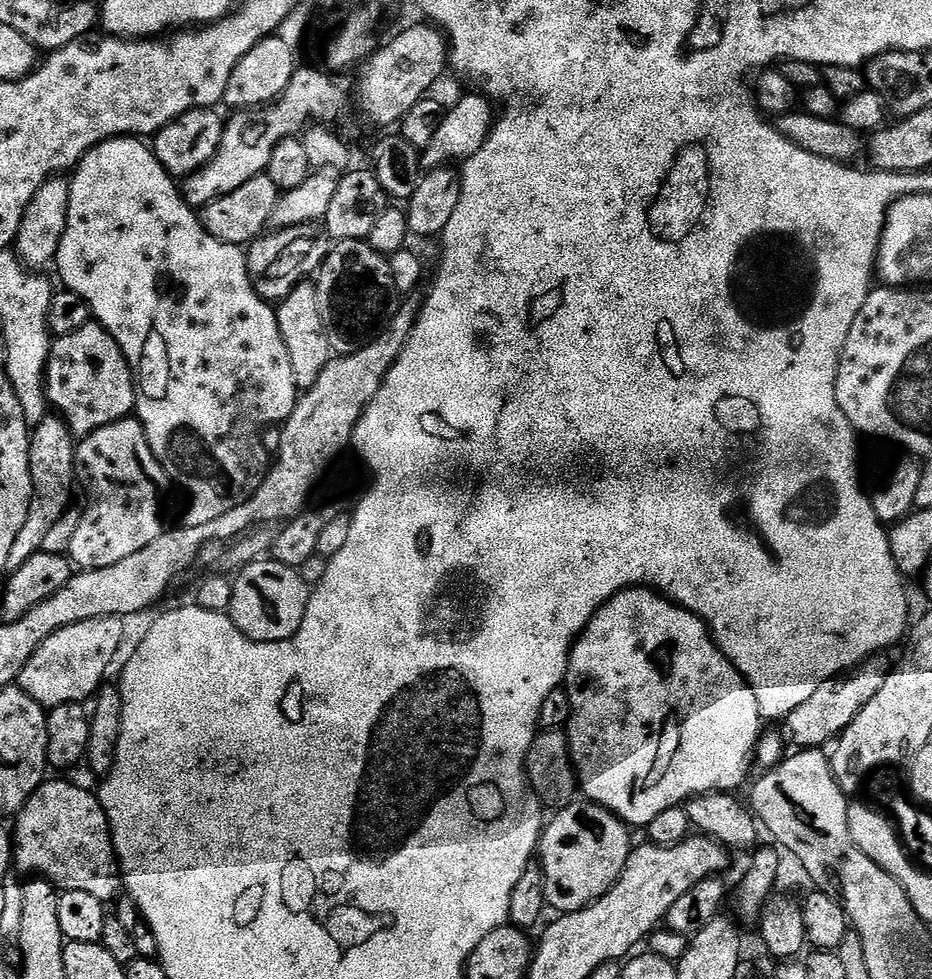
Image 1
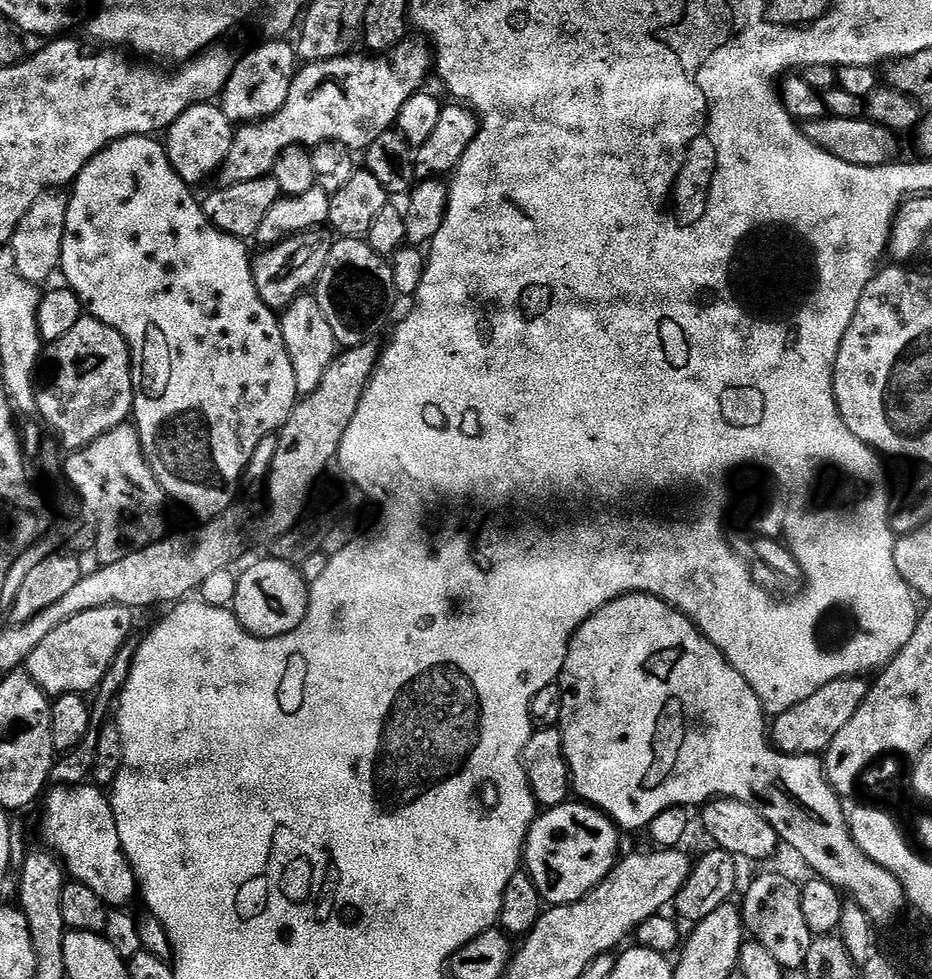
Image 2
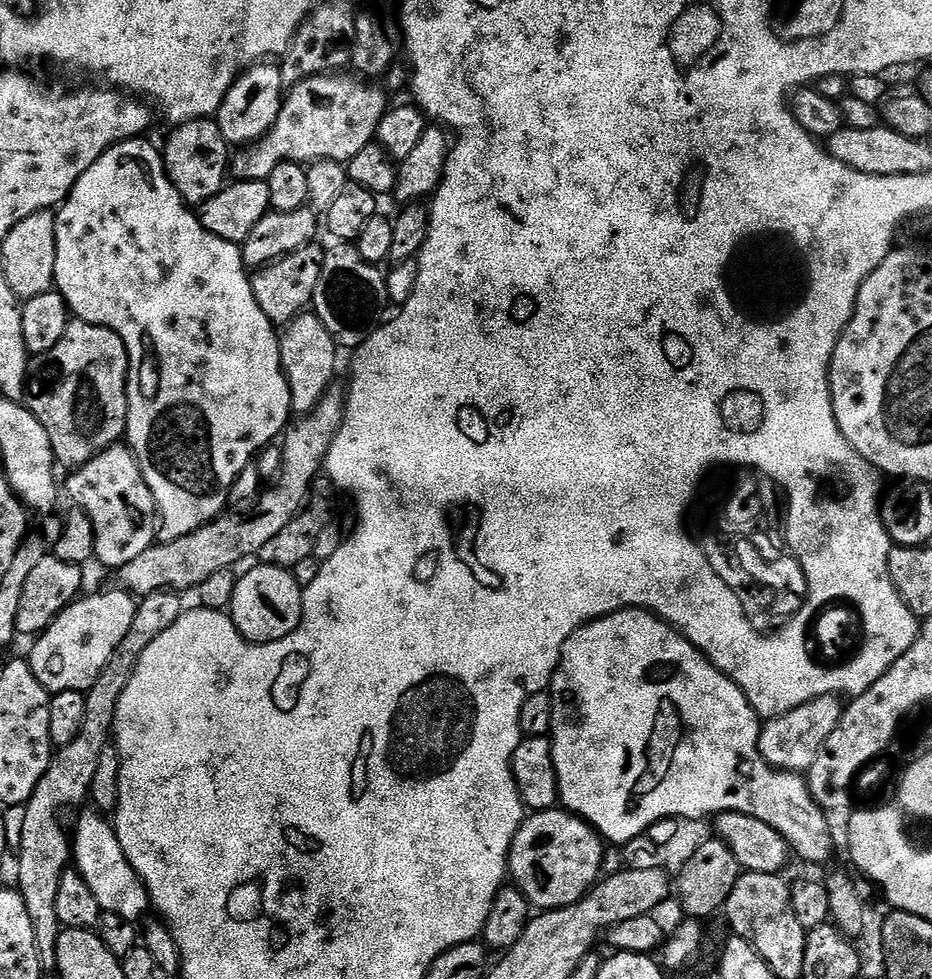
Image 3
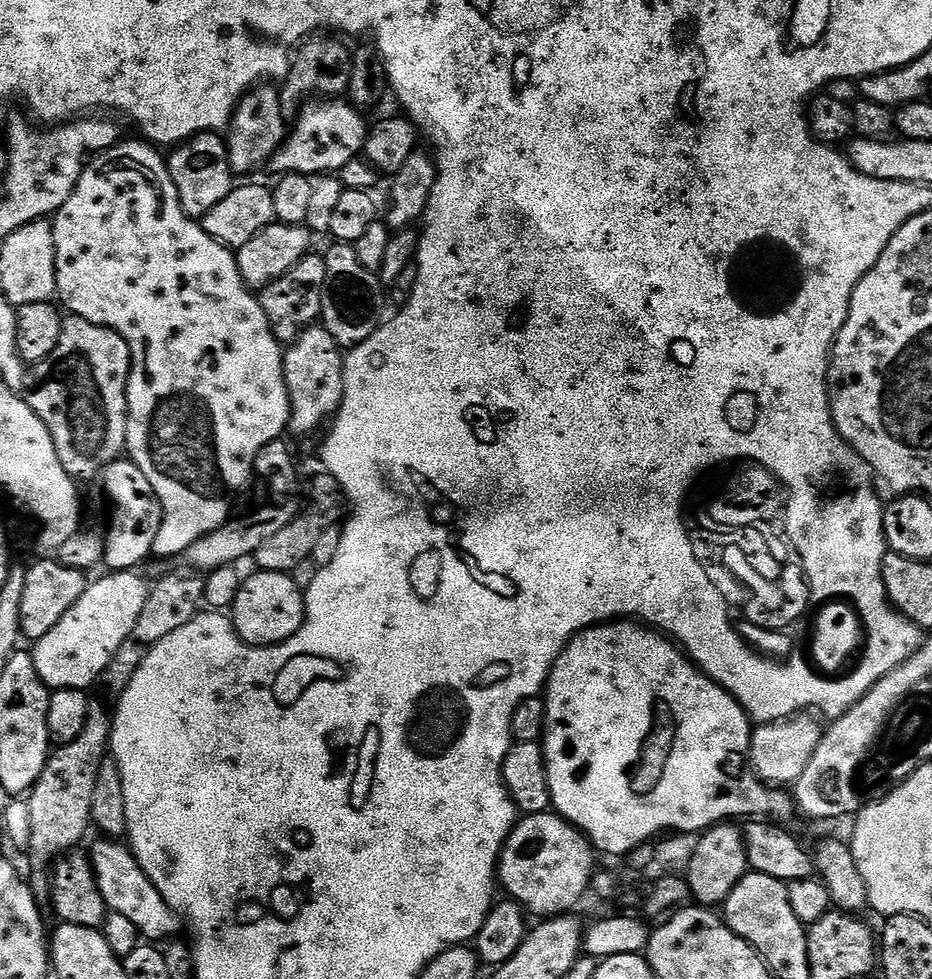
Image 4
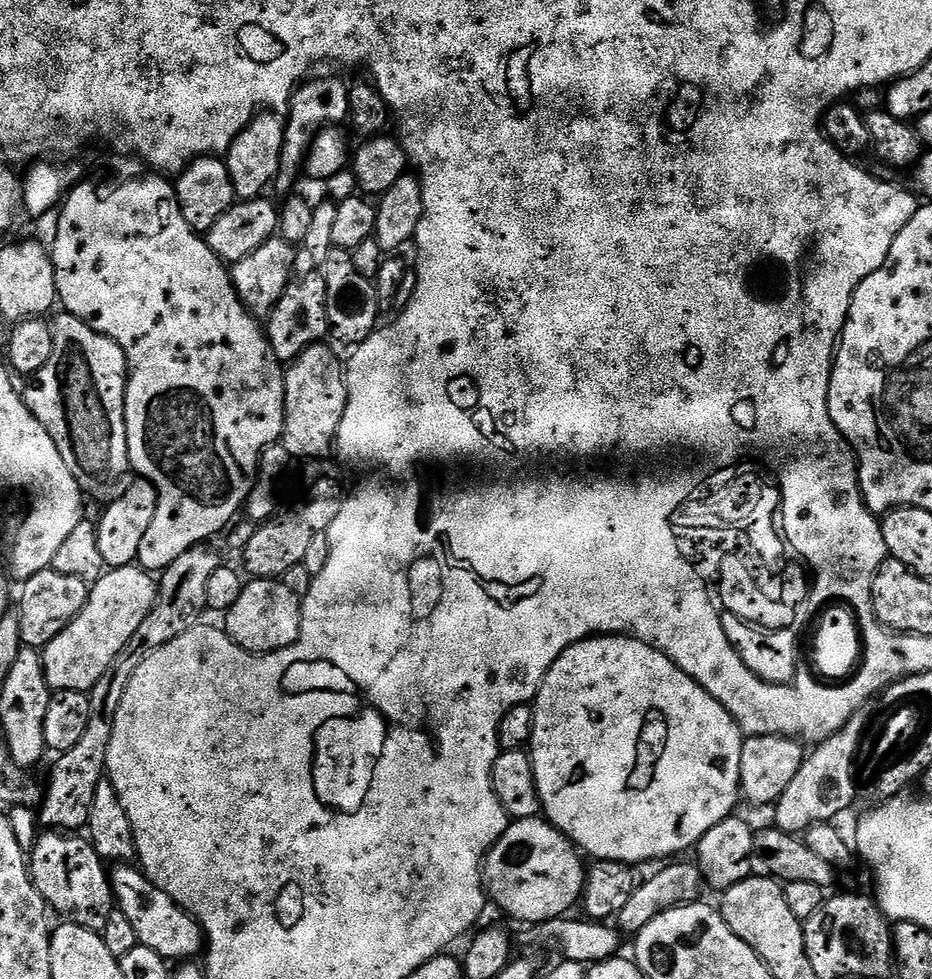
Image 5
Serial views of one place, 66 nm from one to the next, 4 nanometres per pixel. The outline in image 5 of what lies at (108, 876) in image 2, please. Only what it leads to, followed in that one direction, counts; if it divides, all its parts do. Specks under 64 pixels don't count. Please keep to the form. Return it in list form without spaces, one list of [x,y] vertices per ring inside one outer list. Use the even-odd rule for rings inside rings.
[[[128,862],[117,863],[111,869],[110,879],[116,907],[122,914],[126,914],[126,918],[130,918],[130,922],[134,922],[134,934],[138,934],[142,946],[158,950],[158,954],[162,954],[162,958],[169,962],[191,961],[199,957],[199,952],[201,955],[206,941],[199,922],[183,908],[179,908],[170,894],[154,886],[154,882],[139,867]]]

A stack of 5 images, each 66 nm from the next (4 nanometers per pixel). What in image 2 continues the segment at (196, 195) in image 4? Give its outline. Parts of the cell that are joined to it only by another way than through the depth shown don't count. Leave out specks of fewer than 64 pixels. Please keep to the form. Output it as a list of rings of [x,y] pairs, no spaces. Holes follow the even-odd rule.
[[[215,103],[195,104],[185,110],[166,130],[168,161],[178,178],[189,186],[197,186],[211,176],[213,179],[223,166],[226,154],[230,154],[233,131],[233,125]]]

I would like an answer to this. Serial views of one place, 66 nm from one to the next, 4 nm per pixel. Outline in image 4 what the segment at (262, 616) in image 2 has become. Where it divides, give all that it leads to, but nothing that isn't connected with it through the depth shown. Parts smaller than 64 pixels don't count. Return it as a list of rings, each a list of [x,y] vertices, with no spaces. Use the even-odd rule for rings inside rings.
[[[253,571],[253,576],[241,583],[238,598],[230,609],[230,619],[236,633],[248,644],[268,648],[292,637],[304,621],[304,592],[286,572]]]

